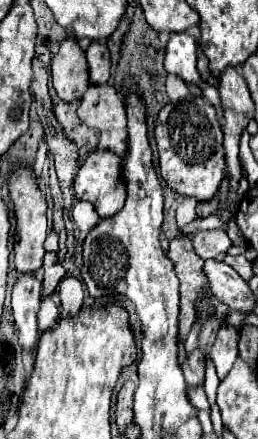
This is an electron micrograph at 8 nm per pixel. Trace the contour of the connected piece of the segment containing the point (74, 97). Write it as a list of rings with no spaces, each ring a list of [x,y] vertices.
[[[72,37],[60,41],[50,71],[54,89],[62,101],[78,101],[90,85],[86,55]]]

